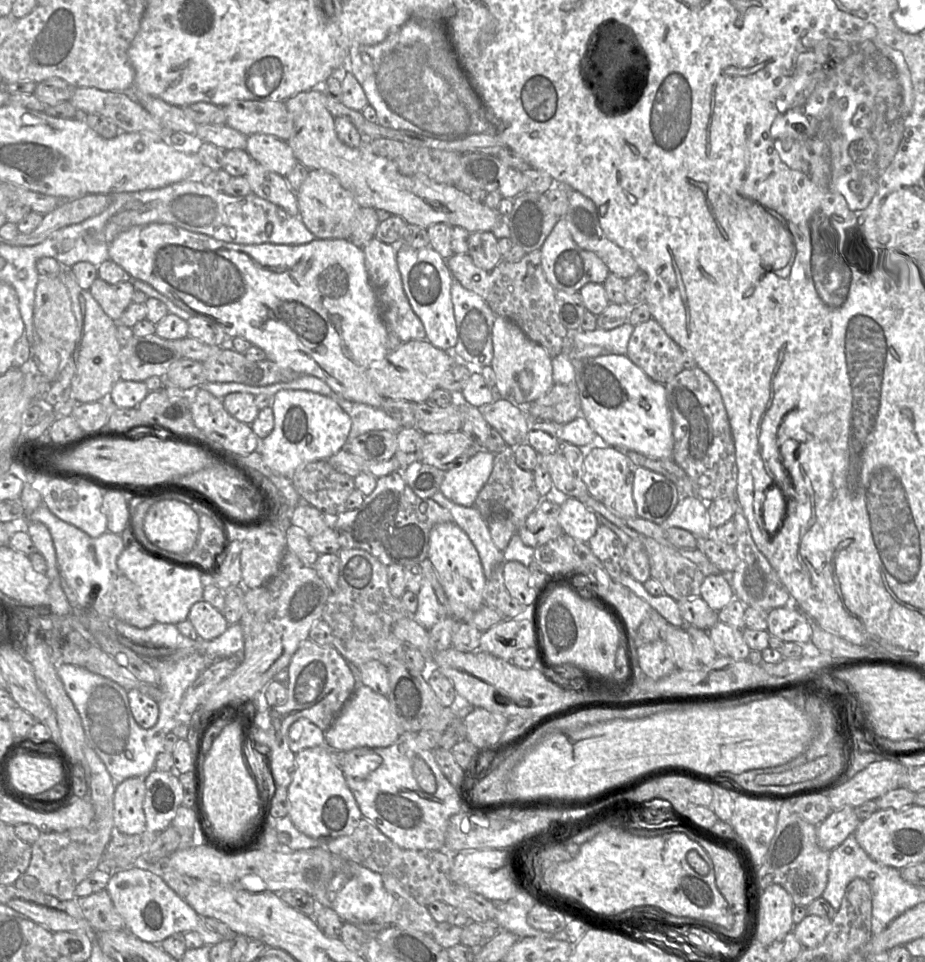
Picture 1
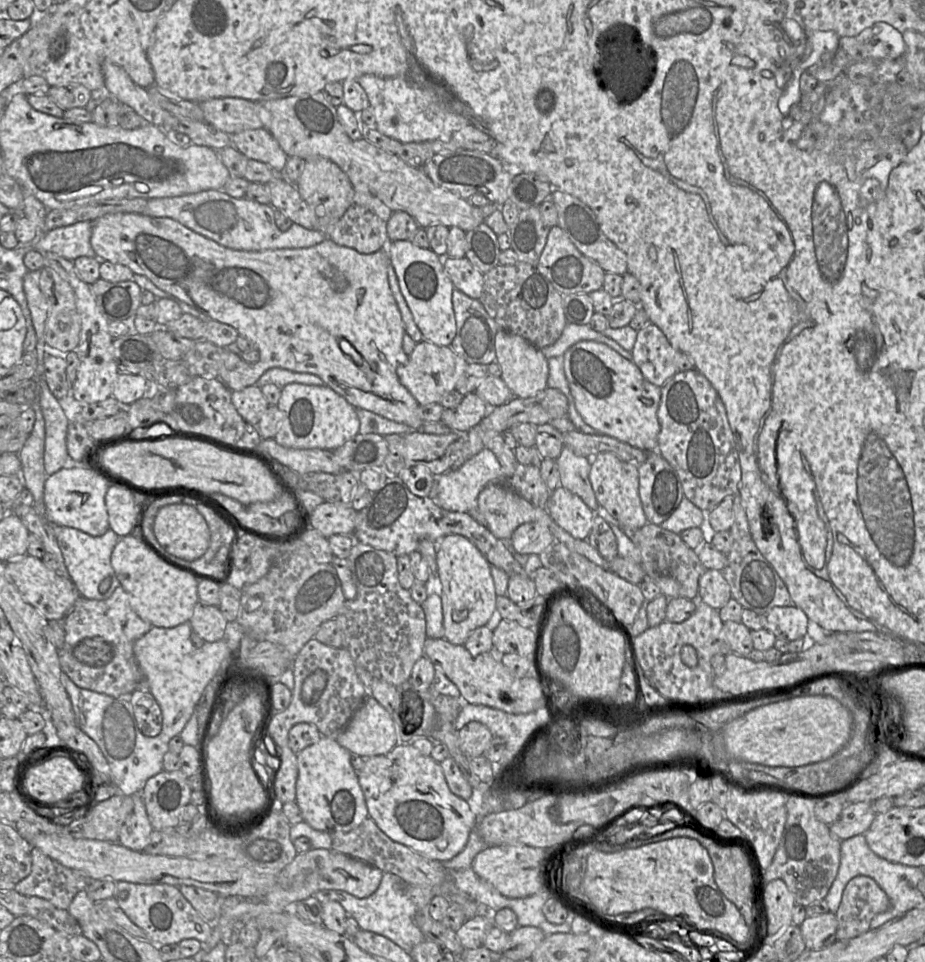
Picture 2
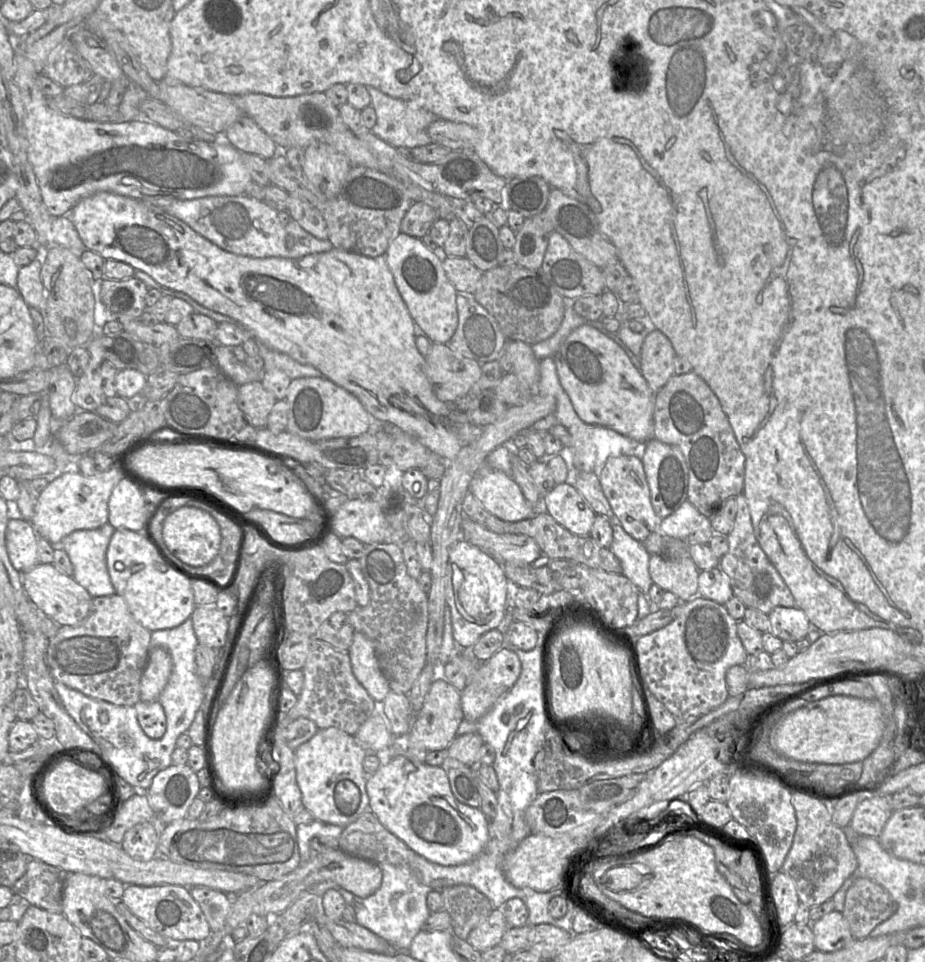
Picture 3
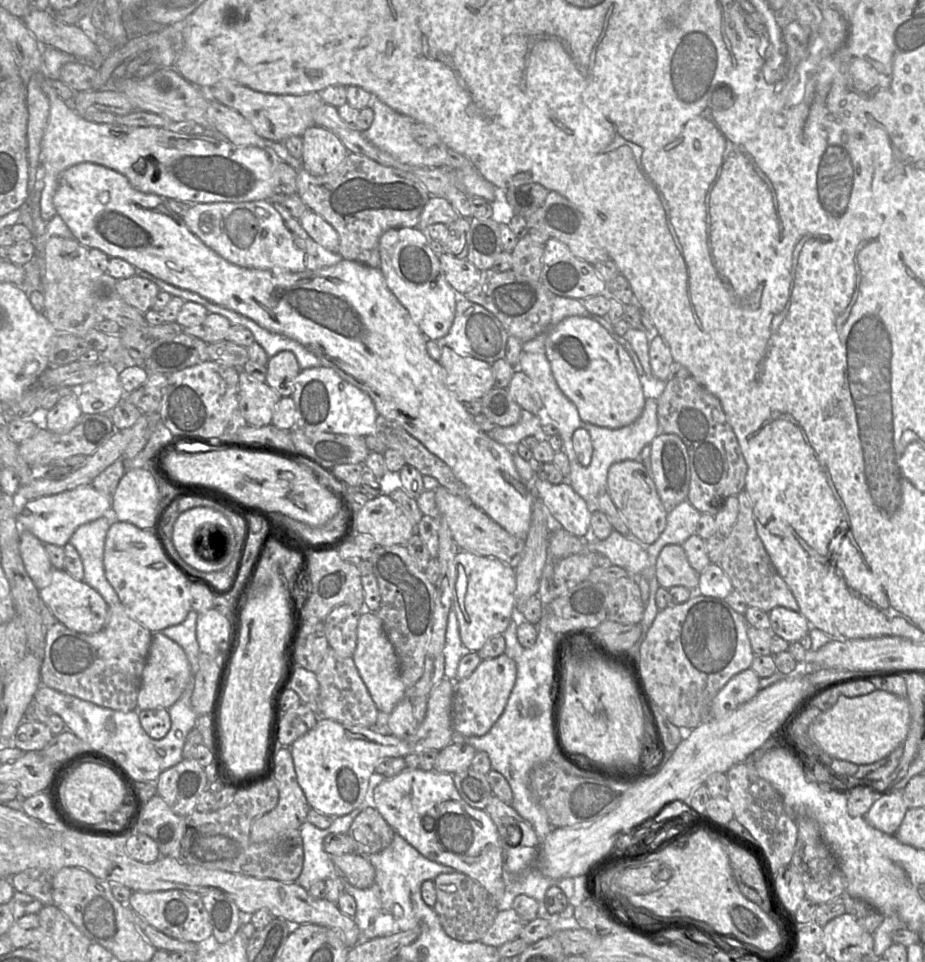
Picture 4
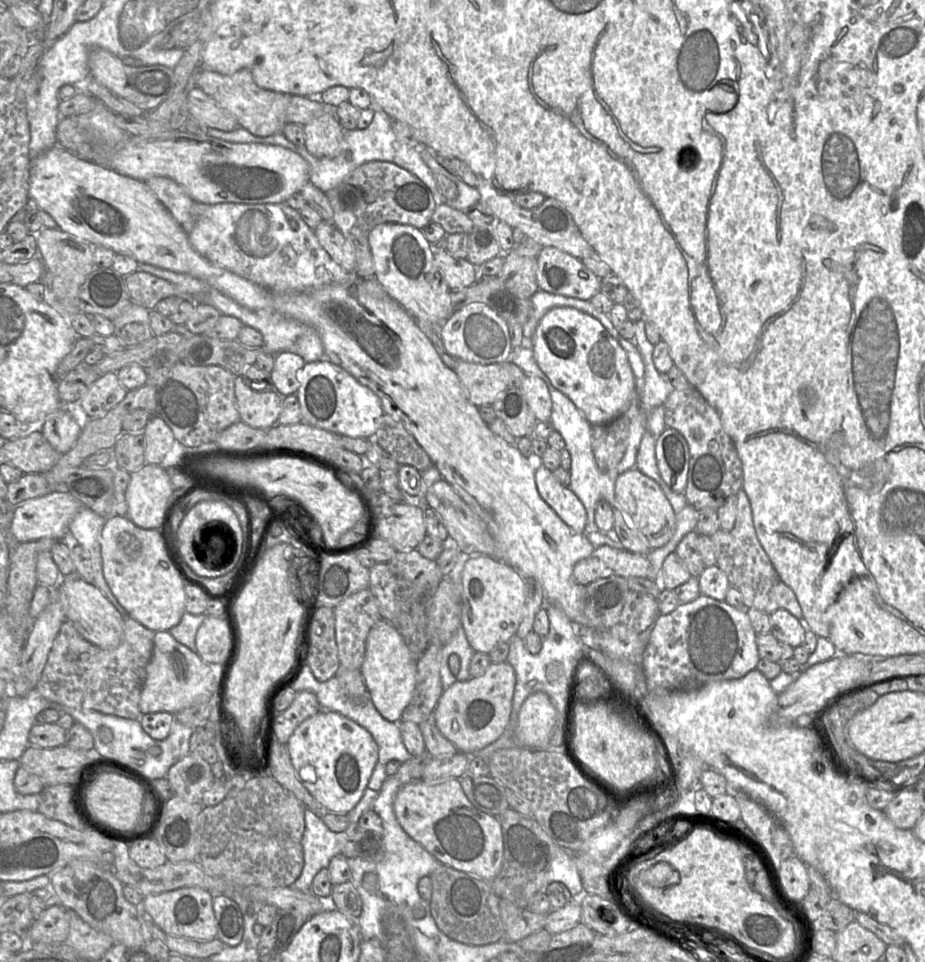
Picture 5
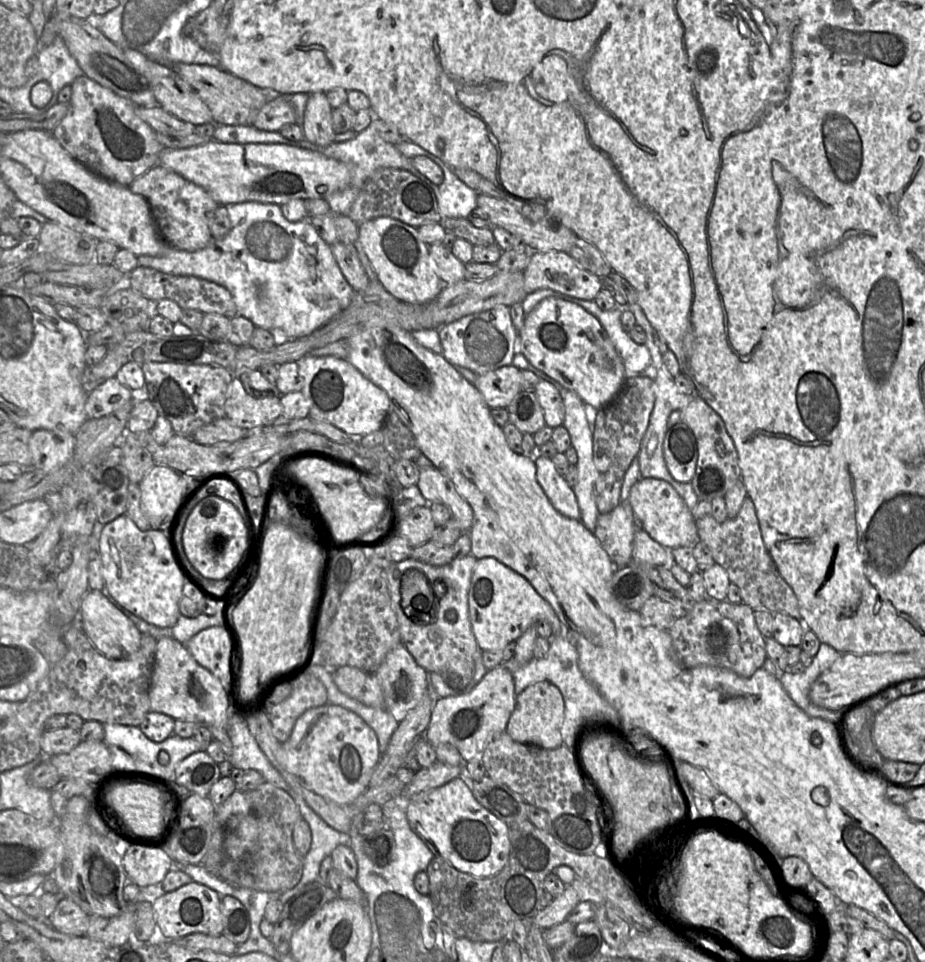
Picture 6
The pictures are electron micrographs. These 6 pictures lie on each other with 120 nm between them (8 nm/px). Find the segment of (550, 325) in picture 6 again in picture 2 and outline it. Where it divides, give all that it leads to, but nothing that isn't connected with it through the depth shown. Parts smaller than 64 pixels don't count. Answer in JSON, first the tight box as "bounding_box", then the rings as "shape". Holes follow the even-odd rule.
{"bounding_box":[562,340,661,451],"shape":[[[583,340],[562,356],[563,367],[577,411],[599,434],[644,451],[657,450],[660,424],[657,411],[661,388],[645,379],[638,366],[606,344]]]}

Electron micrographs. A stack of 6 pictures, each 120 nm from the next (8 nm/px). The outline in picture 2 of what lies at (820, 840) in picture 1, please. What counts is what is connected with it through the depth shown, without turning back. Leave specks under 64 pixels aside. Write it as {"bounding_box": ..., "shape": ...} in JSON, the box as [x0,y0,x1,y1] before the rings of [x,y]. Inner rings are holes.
{"bounding_box":[829,802,875,841],"shape":[[[871,802],[847,803],[839,818],[829,825],[830,832],[840,841],[864,834],[875,816]]]}

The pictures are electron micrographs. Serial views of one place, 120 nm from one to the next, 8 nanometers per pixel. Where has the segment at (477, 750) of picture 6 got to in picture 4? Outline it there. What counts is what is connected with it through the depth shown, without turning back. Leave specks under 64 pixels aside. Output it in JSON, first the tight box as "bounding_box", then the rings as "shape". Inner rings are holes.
{"bounding_box":[452,653,517,737],"shape":[[[505,653],[480,662],[468,677],[453,680],[452,726],[465,737],[482,736],[489,732],[499,719],[515,685],[517,666]]]}

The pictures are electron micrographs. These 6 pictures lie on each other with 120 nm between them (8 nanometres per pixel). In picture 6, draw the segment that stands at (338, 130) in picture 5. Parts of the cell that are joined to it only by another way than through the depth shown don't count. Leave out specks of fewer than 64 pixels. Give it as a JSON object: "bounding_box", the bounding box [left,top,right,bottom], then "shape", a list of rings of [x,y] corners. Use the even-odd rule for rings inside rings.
{"bounding_box":[302,92,334,147],"shape":[[[324,92],[308,95],[302,125],[304,140],[322,147],[334,141],[332,110]]]}

